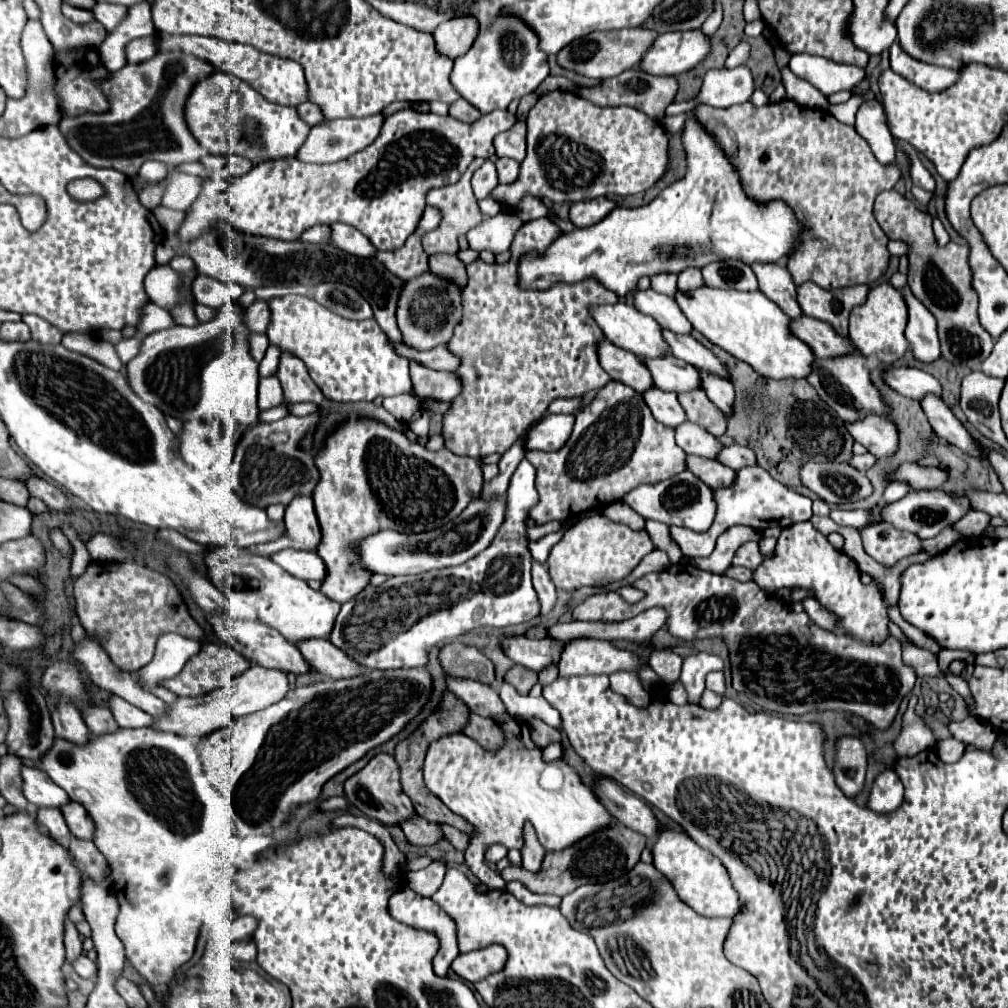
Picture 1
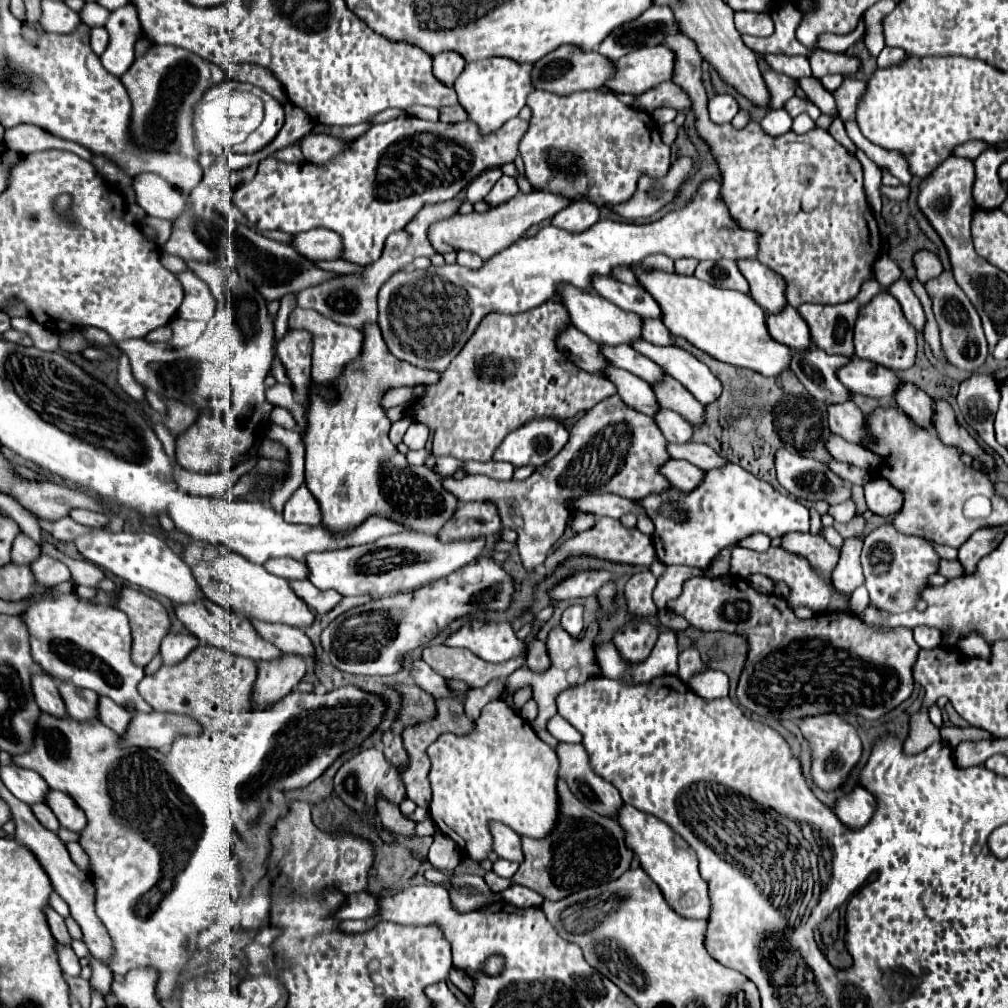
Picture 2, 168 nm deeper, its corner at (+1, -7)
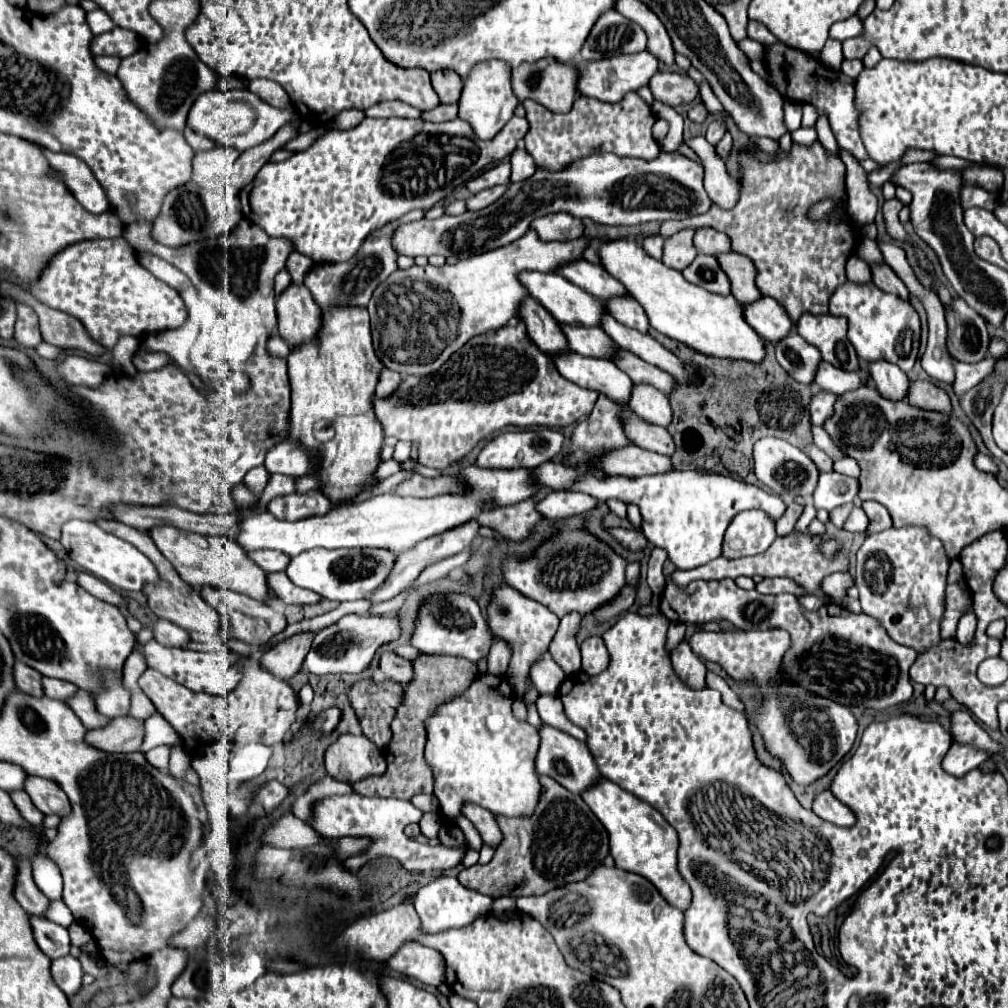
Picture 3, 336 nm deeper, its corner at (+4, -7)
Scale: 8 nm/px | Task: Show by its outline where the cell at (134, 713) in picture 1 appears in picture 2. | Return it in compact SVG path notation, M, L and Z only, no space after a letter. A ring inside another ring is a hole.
M99 697L99 721L115 733L123 735L131 723L131 717L131 711L127 711L125 707L117 705L109 697Z

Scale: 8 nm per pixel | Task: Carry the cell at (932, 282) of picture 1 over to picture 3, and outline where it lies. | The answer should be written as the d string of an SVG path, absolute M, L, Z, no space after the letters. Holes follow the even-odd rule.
M960 299L952 301L952 309L946 311L946 317L952 357L964 363L982 361L988 353L990 343L986 321Z

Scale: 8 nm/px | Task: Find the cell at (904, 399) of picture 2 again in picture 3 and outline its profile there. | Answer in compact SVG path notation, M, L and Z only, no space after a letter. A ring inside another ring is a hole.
M874 361L866 367L870 371L872 385L878 389L878 393L882 393L882 397L894 401L906 397L906 385L910 385L910 379L896 365L888 361Z

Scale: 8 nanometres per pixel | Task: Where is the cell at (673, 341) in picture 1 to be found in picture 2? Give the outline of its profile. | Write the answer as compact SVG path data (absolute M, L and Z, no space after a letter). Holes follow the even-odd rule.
M649 319L645 321L645 333L643 333L643 339L653 343L653 345L675 345L673 339L671 339L671 333L669 329L659 321L659 319Z

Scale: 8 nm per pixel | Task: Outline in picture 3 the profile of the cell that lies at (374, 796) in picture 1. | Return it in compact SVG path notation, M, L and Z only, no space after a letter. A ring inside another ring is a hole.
M344 733L324 753L326 771L338 781L354 783L368 775L386 771L382 751L364 735Z

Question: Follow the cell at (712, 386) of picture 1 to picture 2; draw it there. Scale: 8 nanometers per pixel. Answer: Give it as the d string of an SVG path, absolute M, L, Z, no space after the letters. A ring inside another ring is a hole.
M645 339L635 345L639 353L645 353L649 359L665 365L665 371L675 377L683 387L687 387L697 401L711 405L721 397L721 381L709 371L705 363L695 359L691 353L679 347L657 347L649 345Z

